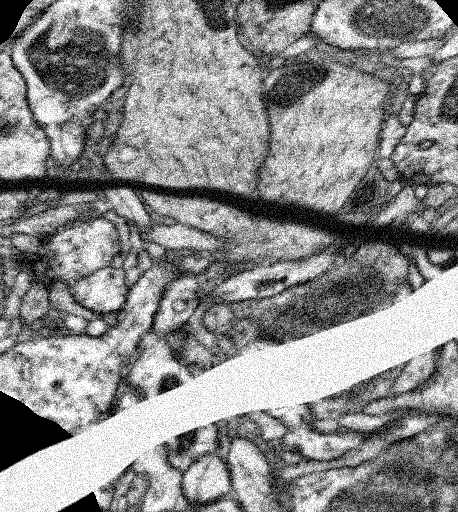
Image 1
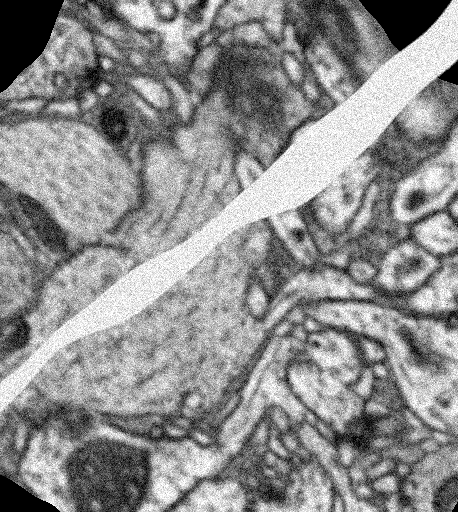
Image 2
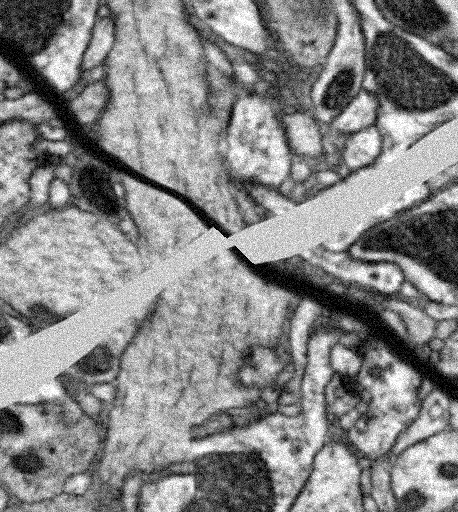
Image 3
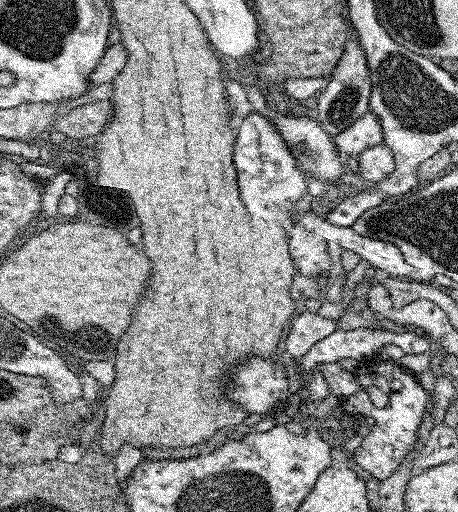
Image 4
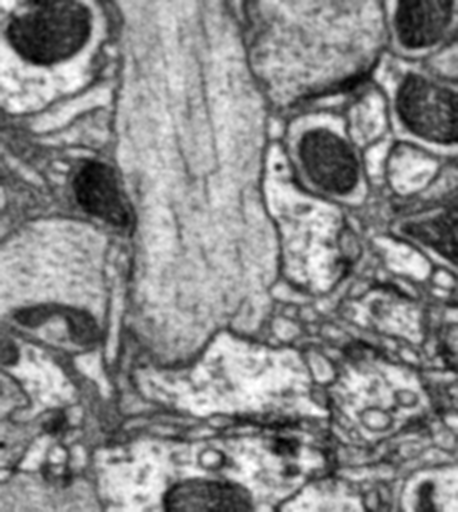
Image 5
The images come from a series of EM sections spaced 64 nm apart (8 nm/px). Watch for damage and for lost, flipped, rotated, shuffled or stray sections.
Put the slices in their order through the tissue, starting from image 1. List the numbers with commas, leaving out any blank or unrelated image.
1, 2, 3, 4, 5

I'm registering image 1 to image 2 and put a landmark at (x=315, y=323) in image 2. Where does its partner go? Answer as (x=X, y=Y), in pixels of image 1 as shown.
(x=131, y=284)

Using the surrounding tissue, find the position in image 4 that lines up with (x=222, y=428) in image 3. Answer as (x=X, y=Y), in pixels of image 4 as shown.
(x=223, y=447)

